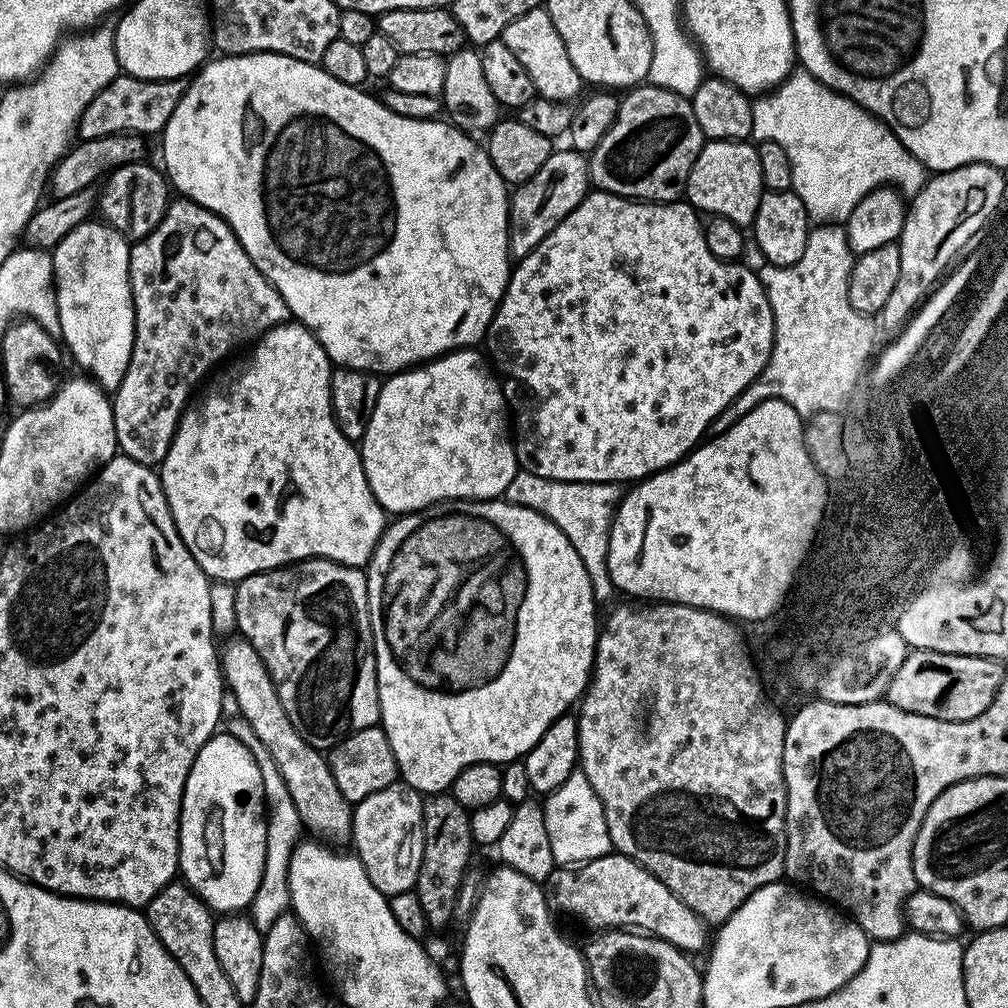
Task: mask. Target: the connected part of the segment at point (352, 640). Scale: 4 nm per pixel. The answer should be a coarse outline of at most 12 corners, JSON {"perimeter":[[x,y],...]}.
{"perimeter":[[370,580],[235,585],[239,635],[315,748],[380,724]]}

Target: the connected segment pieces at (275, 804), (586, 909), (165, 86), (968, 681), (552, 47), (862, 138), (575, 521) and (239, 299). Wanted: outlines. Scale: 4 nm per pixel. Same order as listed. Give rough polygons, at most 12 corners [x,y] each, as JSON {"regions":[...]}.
{"regions":[[[242,718],[227,731],[248,747],[266,797],[266,862],[250,905],[267,932],[289,911],[298,810],[270,750]],[[609,854],[557,867],[551,903],[596,930],[689,954],[710,928],[657,876]],[[116,76],[80,115],[80,140],[163,133],[183,79]],[[912,650],[886,696],[898,710],[958,722],[995,698],[1005,665]],[[541,6],[502,37],[543,99],[568,102],[582,81]],[[803,70],[753,103],[816,222],[924,165],[882,120]],[[518,470],[506,499],[545,516],[578,550],[604,602],[612,484]],[[173,199],[131,245],[119,451],[158,466],[192,387],[289,319],[232,227]]]}

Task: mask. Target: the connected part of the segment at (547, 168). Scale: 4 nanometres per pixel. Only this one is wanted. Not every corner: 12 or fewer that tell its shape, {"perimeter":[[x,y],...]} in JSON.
{"perimeter":[[554,150],[511,193],[508,251],[531,254],[590,191],[580,150]]}

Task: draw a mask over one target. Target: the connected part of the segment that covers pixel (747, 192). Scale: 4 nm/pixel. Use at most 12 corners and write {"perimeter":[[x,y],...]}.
{"perimeter":[[752,142],[705,143],[687,203],[739,225],[766,191]]}

